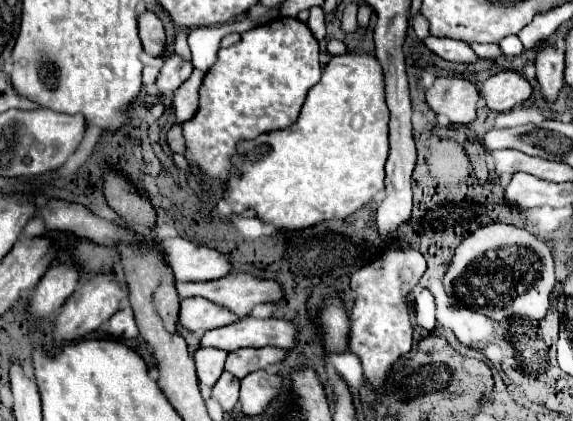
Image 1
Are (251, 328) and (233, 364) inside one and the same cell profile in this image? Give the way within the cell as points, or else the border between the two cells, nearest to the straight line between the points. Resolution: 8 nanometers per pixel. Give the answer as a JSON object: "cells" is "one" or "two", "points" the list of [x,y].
{"cells":"two","points":[[229,352],[236,351],[237,349],[242,348],[263,348],[268,346],[284,347],[285,349],[289,350]]}

